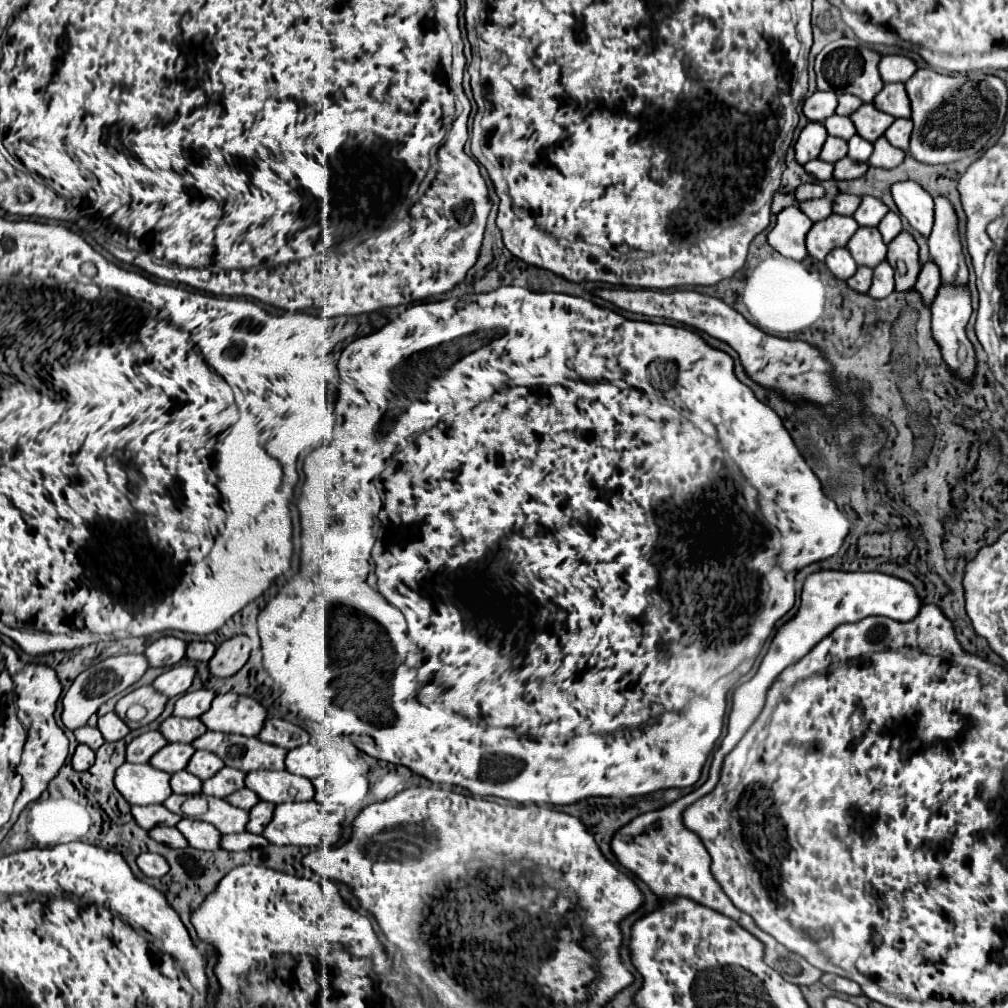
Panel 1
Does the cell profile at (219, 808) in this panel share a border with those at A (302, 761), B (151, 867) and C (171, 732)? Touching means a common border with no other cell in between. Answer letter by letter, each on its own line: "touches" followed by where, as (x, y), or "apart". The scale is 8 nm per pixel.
A: apart
B: apart
C: apart

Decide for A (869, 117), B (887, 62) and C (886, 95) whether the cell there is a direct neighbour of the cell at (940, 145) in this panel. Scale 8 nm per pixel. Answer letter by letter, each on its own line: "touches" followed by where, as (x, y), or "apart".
A: apart
B: touches (911, 75)
C: touches (908, 99)

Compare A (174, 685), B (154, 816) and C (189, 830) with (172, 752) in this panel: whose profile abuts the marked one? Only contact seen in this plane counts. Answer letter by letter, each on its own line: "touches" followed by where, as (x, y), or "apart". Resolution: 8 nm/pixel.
A: apart
B: apart
C: apart

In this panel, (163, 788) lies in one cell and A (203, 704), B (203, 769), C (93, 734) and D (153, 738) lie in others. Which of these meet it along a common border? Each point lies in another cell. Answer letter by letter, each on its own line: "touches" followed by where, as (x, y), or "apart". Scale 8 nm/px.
A: apart
B: apart
C: apart
D: touches (136, 762)

